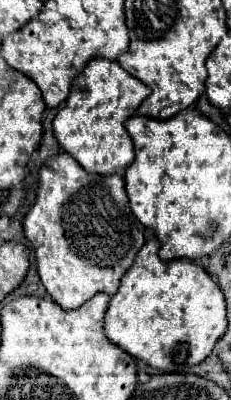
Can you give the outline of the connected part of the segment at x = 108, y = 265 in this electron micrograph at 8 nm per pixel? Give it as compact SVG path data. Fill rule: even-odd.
M60 153L42 167L36 203L24 217L24 235L36 249L38 275L48 295L66 311L78 309L96 293L114 295L122 275L130 269L136 253L144 245L144 227L128 207L122 175L90 175L70 153Z

